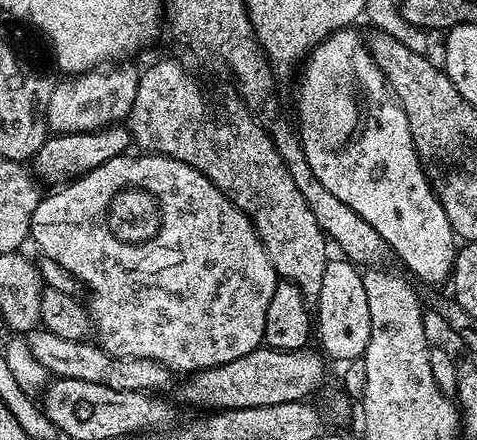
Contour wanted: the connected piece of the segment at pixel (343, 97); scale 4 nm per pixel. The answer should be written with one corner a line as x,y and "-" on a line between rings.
355,29
335,31
311,50
302,67
297,130
309,169
313,169
317,181
321,181
337,201
345,201
353,213
361,213
361,217
385,237
392,256
400,259
416,280
443,283
447,279
448,282
455,270
457,236
432,180
430,183
423,172
425,167
413,145
413,133
409,133
409,117
405,117
403,107
392,95
386,77
371,56
368,40
362,39

